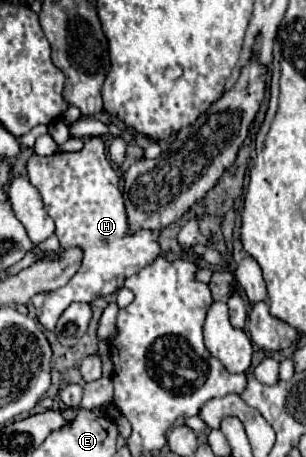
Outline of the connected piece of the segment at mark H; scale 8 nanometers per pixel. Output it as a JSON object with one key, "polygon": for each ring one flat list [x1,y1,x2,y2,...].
{"polygon":[[87,137,83,149,77,153,59,151,49,157,31,155,27,173,31,183,39,189,49,217,55,221,55,235,61,251,71,247,79,247,83,251,83,263,67,285,39,293,31,299,41,325,53,329,69,303,93,303,99,297,113,295,119,287,123,287,127,277,153,263,161,249,153,231,143,229,131,235,125,213,125,197,119,191,119,173,107,155,103,139]]}

